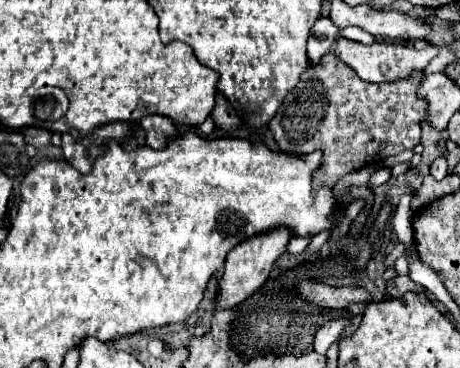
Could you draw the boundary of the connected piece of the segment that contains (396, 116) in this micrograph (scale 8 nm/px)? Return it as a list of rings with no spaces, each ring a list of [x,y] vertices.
[[[326,54],[322,62],[310,64],[302,72],[298,86],[284,98],[282,108],[278,108],[278,114],[270,120],[268,126],[282,152],[308,154],[314,150],[322,150],[324,164],[322,170],[314,174],[314,186],[334,186],[338,178],[352,170],[378,164],[388,156],[396,156],[402,150],[412,150],[416,144],[420,144],[420,122],[426,116],[426,100],[418,100],[418,86],[422,86],[422,78],[424,72],[414,70],[414,74],[404,80],[396,80],[390,84],[370,84],[358,78],[358,74],[354,74],[354,70],[340,62],[334,54]]]

